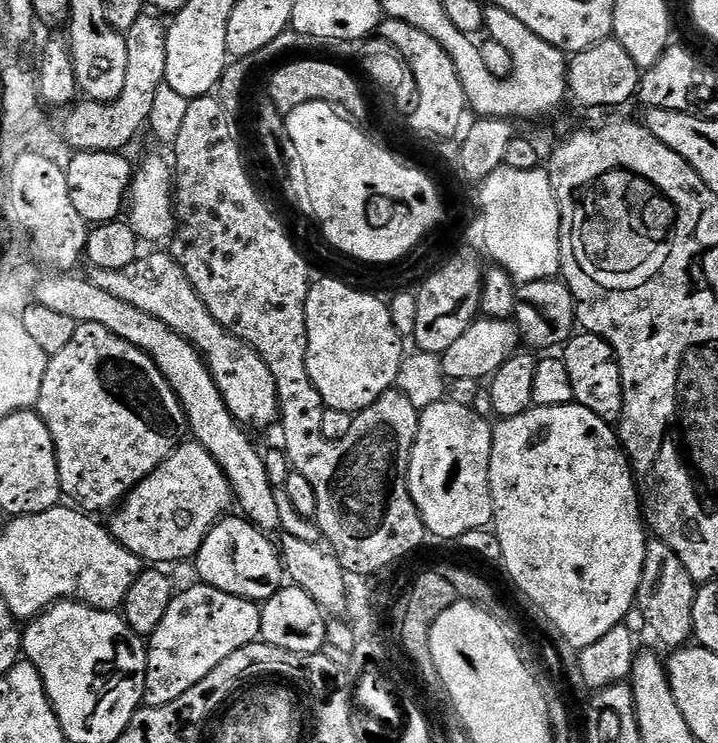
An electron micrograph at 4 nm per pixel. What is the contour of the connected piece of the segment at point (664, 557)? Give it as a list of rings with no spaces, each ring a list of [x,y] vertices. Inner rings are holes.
[[[652,538],[646,546],[646,558],[642,562],[642,582],[638,582],[635,611],[640,611],[648,628],[668,647],[668,650],[679,650],[692,640],[694,630],[694,598],[697,583],[690,578],[690,570],[682,566],[682,558],[666,546],[666,542]]]

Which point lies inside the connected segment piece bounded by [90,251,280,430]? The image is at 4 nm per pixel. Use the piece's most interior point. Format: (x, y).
(155, 283)

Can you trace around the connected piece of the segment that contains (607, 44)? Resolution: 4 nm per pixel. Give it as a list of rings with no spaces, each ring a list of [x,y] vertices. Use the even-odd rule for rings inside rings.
[[[609,38],[607,40],[599,40],[592,48],[587,48],[581,52],[571,53],[570,59],[568,60],[568,96],[570,100],[573,100],[580,108],[616,108],[619,104],[624,104],[628,99],[635,97],[640,90],[640,78],[642,75],[642,69],[634,62],[634,58],[630,58],[630,54],[626,50],[626,46],[619,44],[615,38]]]

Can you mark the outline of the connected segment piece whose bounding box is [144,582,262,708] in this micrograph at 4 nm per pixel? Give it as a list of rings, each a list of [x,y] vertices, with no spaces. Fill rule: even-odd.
[[[196,582],[185,592],[177,591],[162,622],[158,622],[158,630],[154,630],[146,640],[148,665],[144,704],[149,708],[166,706],[166,702],[182,698],[190,686],[198,686],[198,682],[202,682],[218,662],[230,658],[234,650],[257,643],[262,626],[260,610],[261,605],[255,600],[226,594],[203,582]]]

